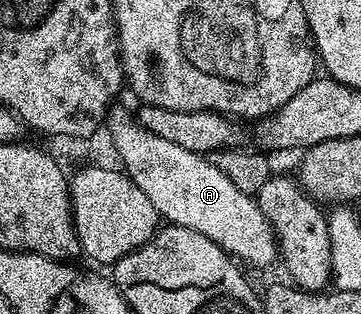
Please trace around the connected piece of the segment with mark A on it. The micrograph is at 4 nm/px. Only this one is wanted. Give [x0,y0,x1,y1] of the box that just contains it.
[106,105,278,267]

